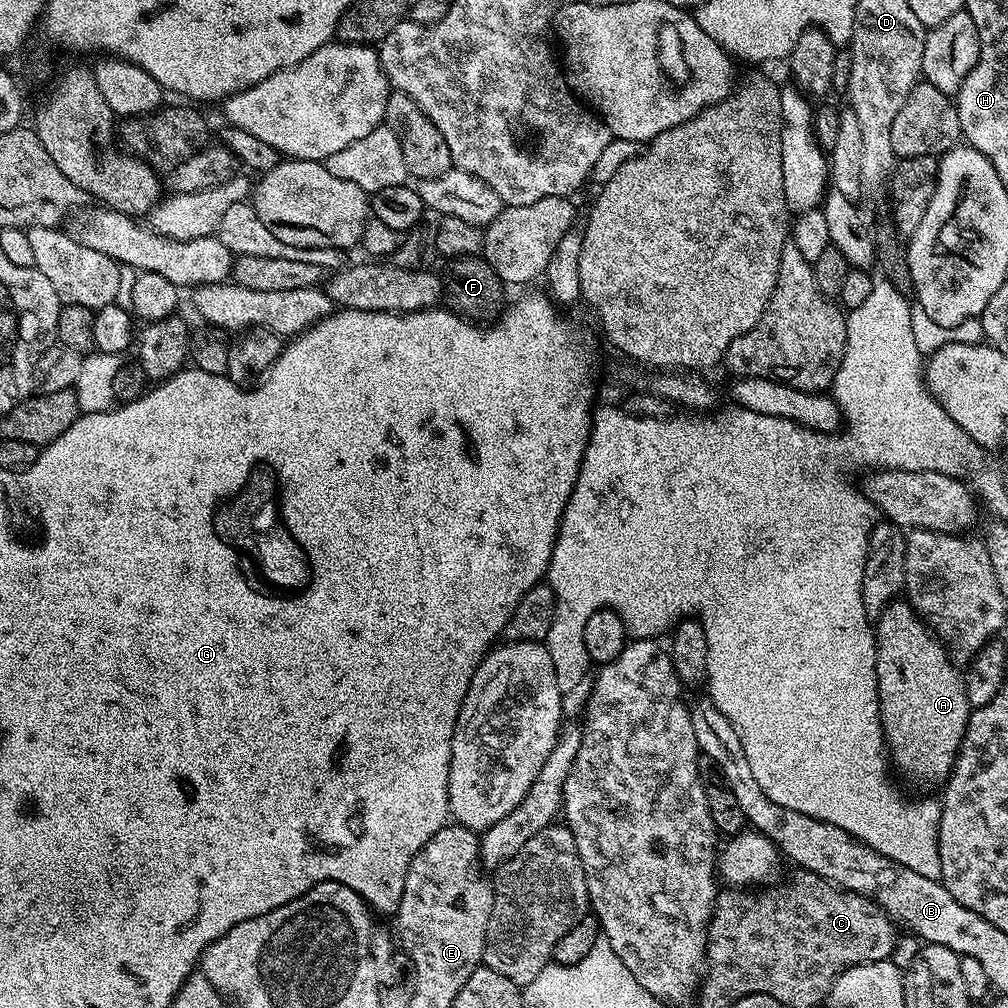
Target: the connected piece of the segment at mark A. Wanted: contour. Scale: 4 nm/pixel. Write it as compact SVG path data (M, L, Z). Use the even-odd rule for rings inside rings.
M897 598L893 600L890 606L886 606L880 615L875 617L874 631L876 634L876 673L878 674L878 702L880 703L880 721L882 722L882 730L884 731L884 743L887 751L890 753L891 763L904 776L909 776L916 784L937 784L943 785L948 779L948 775L952 773L952 767L956 765L956 755L960 749L962 738L966 734L966 726L968 725L968 713L970 705L966 698L966 690L964 689L964 678L961 669L957 667L951 656L948 655L947 647L939 636L935 635L931 628L921 620L907 599Z

